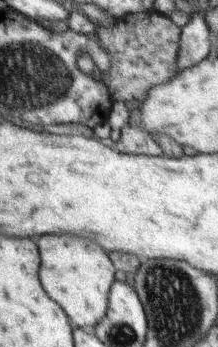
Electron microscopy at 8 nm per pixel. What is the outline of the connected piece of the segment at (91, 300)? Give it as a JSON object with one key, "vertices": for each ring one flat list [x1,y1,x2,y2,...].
{"vertices":[[45,235,37,241,41,245,41,281,53,301,72,318,75,328,93,330,104,321,109,309,109,295,116,283,116,265,99,243,89,238,71,235]]}

